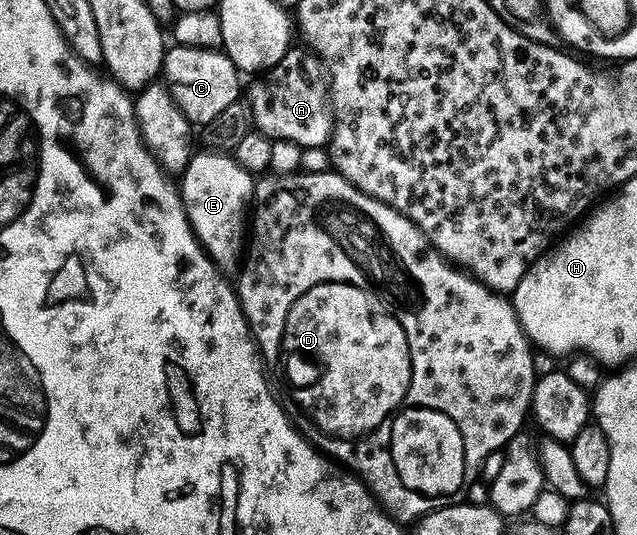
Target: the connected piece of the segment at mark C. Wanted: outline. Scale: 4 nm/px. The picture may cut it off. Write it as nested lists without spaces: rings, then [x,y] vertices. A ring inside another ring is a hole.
[[[178,43],[172,46],[172,49],[170,46],[164,52],[161,70],[169,84],[171,94],[190,122],[196,126],[209,123],[211,125],[225,107],[240,100],[240,69],[219,49],[204,49],[198,45]]]

